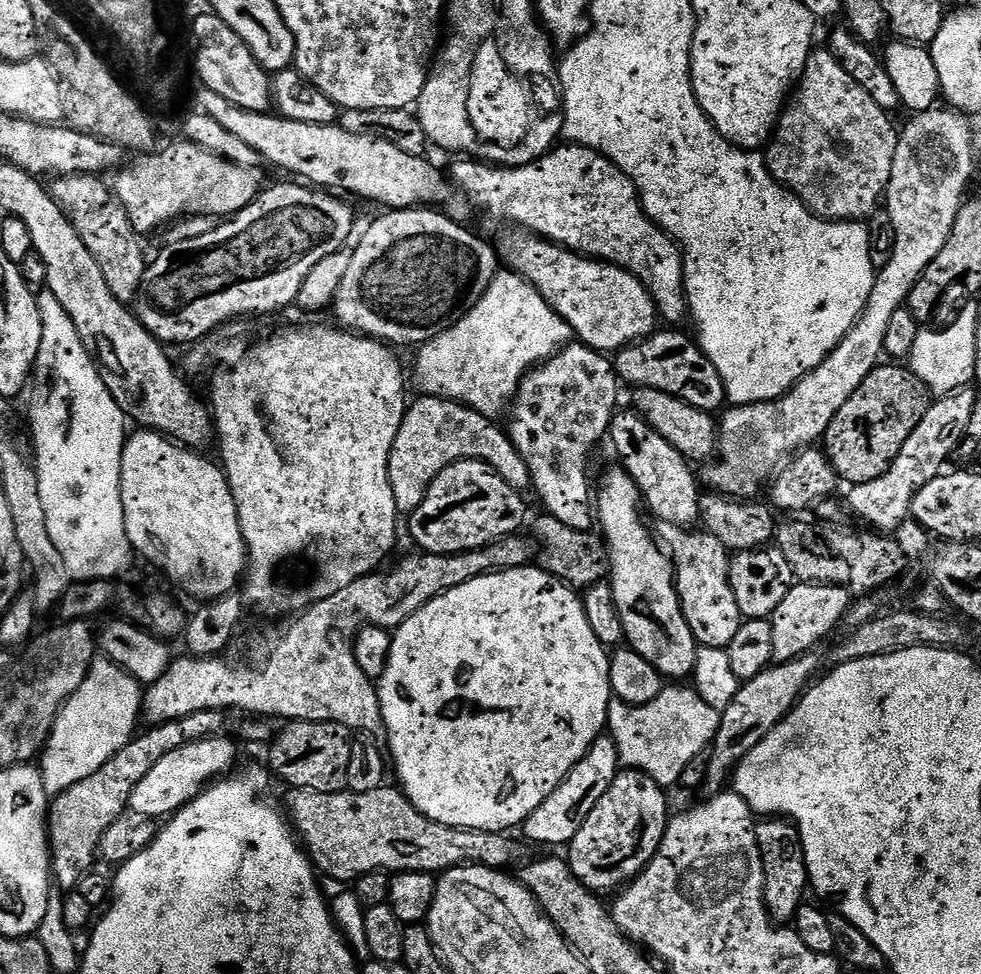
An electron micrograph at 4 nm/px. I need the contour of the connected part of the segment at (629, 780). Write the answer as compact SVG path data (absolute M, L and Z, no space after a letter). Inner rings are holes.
M631 770L617 772L614 782L610 782L610 790L606 790L606 794L598 798L598 806L594 806L594 810L586 814L586 822L582 822L582 830L574 834L572 843L566 848L568 866L580 884L585 884L589 890L597 894L612 891L615 893L644 871L644 867L660 849L660 843L670 819L668 800L664 796L667 796L665 789L660 788L658 782L654 782L654 778L650 778L646 773Z

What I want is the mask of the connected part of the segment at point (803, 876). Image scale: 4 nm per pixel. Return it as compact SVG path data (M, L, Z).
M764 818L757 823L756 841L764 871L764 906L776 922L790 922L798 906L805 903L804 891L809 891L808 867L802 850L800 832L787 818Z

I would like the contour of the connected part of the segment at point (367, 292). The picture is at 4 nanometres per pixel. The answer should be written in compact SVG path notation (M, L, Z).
M428 206L388 210L383 214L385 216L378 217L365 230L360 245L352 248L350 266L334 301L335 323L347 331L370 336L389 346L419 346L445 332L479 302L482 294L486 294L498 271L498 252L458 221Z

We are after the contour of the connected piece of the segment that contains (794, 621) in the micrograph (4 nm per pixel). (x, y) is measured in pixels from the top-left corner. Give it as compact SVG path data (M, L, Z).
M802 584L792 585L790 594L782 598L778 610L771 616L774 630L773 661L785 664L794 658L804 656L813 651L848 615L850 593L847 588L835 588L832 584Z

